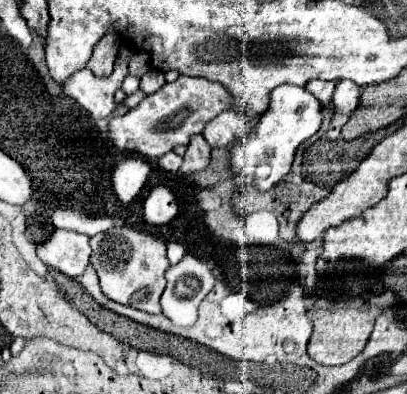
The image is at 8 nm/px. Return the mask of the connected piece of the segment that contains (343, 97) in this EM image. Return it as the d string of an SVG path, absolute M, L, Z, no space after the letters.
M338 80L334 92L334 110L338 114L352 114L360 106L360 92L362 88L352 80Z

